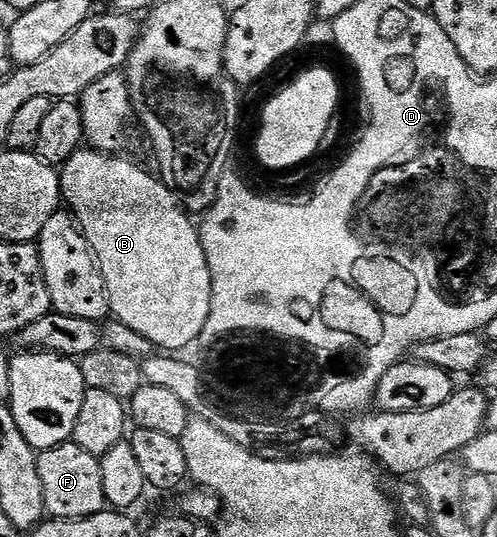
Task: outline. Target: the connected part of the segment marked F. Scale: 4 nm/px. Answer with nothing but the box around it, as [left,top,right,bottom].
[38,440,108,521]

